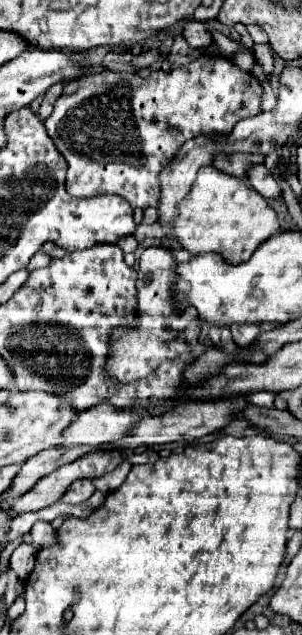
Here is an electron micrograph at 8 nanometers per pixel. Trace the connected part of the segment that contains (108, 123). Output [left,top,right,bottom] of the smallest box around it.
[45,55,261,209]

